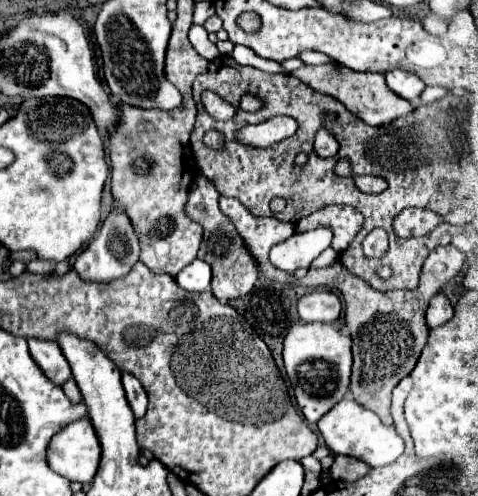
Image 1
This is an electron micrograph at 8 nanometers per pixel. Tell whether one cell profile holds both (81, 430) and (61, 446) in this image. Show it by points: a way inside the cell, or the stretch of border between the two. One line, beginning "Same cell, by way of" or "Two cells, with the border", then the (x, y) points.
Same cell, by way of (70, 444)

